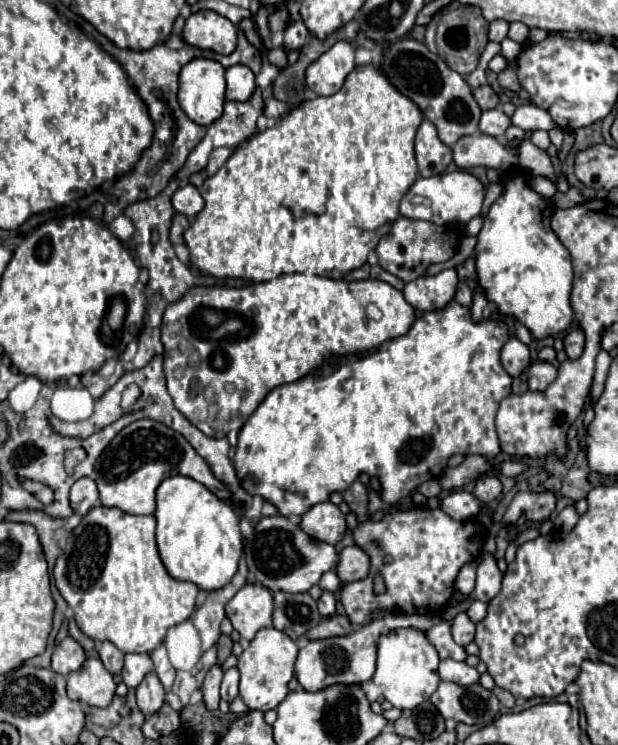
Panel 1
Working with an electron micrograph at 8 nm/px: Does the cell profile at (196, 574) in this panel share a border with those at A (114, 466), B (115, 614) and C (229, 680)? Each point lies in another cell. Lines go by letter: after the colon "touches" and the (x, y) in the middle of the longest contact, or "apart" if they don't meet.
A: touches (193, 480)
B: touches (163, 563)
C: apart

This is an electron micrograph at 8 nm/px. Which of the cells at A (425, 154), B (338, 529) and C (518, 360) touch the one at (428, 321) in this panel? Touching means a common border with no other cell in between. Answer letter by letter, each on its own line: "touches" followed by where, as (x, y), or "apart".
A: apart
B: touches (313, 506)
C: touches (500, 359)

